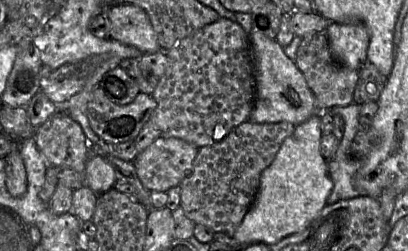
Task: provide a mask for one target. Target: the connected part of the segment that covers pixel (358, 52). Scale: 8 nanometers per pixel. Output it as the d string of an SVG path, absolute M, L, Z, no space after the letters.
M330 22L326 34L337 63L360 71L368 62L369 32L362 23Z

